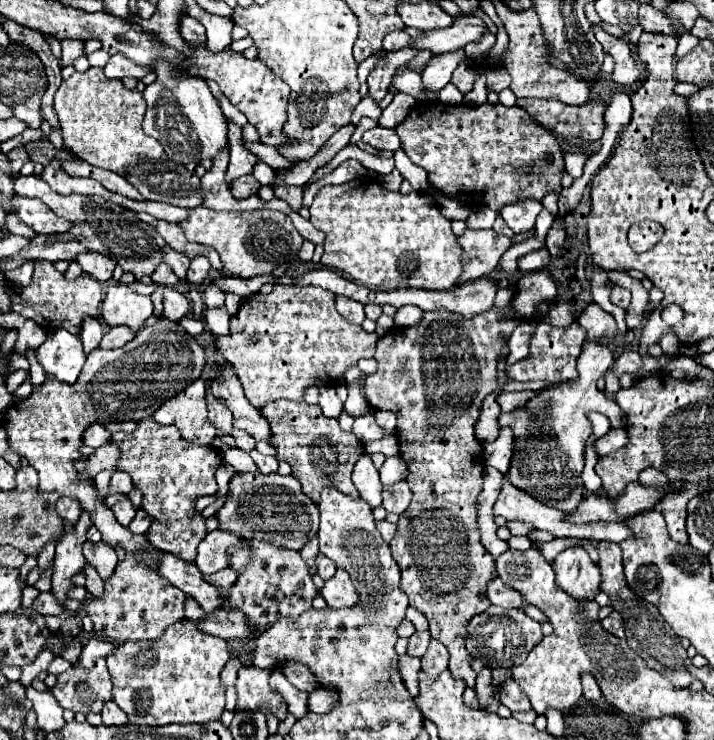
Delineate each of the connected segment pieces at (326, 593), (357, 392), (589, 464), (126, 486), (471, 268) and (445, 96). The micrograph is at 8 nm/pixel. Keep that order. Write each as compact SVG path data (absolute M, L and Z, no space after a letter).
M337 570L335 576L325 582L321 596L331 608L351 608L359 604L359 594L345 570Z
M353 382L353 384L347 384L347 390L349 390L349 398L345 402L345 410L353 416L353 418L359 418L359 416L365 416L369 414L369 402L365 400L365 396L361 394L361 384L359 382Z
M593 454L593 458L589 458L589 460L585 460L585 468L583 468L583 476L581 478L583 478L583 486L587 488L587 492L601 490L601 478L593 472L597 460L599 460L597 454Z
M117 470L117 472L113 474L111 482L109 482L109 496L111 496L111 494L123 494L123 496L127 496L131 490L133 490L133 484L131 484L129 476L125 476L125 472Z
M465 228L457 242L463 250L463 274L459 278L461 282L491 274L497 268L503 252L511 246L511 240L503 234L497 234L495 230L471 228Z
M451 82L437 94L439 96L439 100L443 102L443 104L451 104L451 106L455 106L455 104L461 104L461 100L463 100L463 94L457 90L457 86L453 86Z

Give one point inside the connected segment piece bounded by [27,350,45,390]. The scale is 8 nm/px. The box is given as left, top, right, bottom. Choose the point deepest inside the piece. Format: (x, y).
(37, 375)

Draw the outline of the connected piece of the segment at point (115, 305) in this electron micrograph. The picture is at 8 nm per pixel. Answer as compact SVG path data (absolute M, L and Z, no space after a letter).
M111 284L101 304L101 314L107 326L129 326L139 330L153 314L153 302L149 296L133 292L125 284Z

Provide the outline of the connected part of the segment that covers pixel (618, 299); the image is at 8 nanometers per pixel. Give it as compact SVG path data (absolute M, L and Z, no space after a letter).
M613 286L613 290L611 290L611 302L621 306L621 308L627 308L629 302L631 302L631 292L621 288L621 286Z

